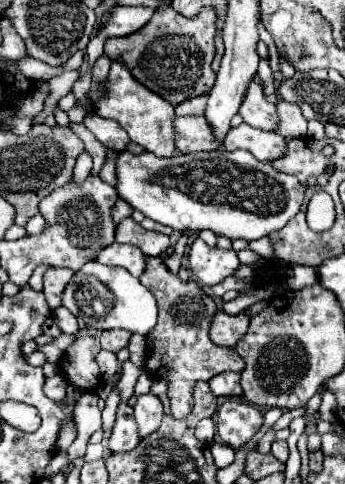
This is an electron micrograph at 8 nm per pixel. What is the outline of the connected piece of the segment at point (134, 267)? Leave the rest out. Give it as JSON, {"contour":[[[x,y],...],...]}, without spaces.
{"contour":[[[113,243],[105,249],[101,249],[95,261],[103,263],[103,265],[125,267],[133,277],[139,277],[143,273],[143,265],[145,265],[145,257],[135,245],[121,245],[121,243]]]}

